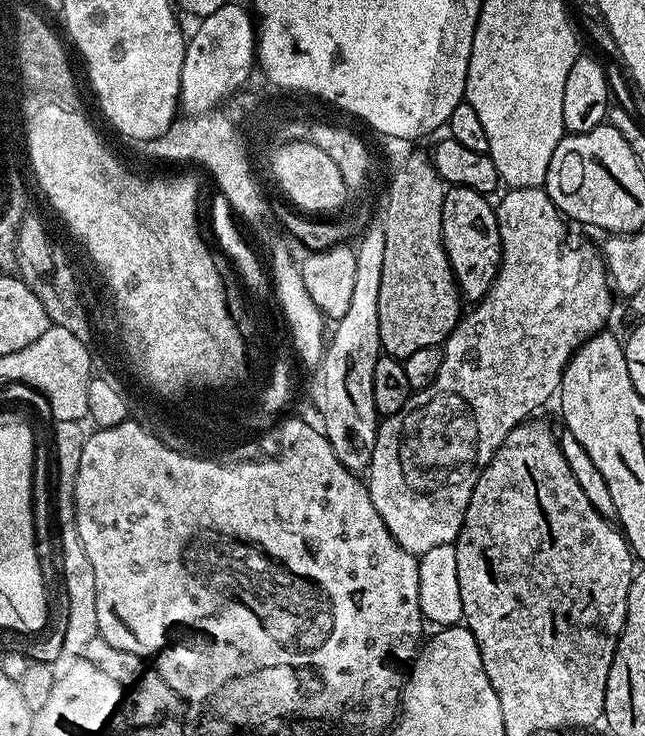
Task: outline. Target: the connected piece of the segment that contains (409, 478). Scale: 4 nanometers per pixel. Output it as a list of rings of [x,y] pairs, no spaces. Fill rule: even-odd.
[[[508,188],[505,196],[495,205],[497,221],[500,223],[501,232],[501,262],[497,270],[496,280],[492,284],[484,298],[475,305],[472,313],[465,315],[456,329],[444,341],[444,357],[442,358],[442,370],[438,370],[438,378],[430,386],[413,391],[412,397],[398,410],[398,414],[385,416],[379,421],[376,429],[376,441],[374,442],[374,454],[366,473],[368,493],[374,502],[374,510],[382,514],[382,522],[386,522],[386,530],[407,552],[419,558],[424,552],[434,546],[451,544],[460,535],[460,527],[464,524],[464,515],[468,509],[470,498],[474,494],[474,486],[478,478],[486,470],[486,466],[494,458],[494,454],[504,444],[504,439],[518,425],[525,423],[548,399],[555,397],[560,391],[560,379],[564,377],[564,367],[572,353],[588,339],[596,335],[605,327],[608,315],[612,312],[613,289],[610,287],[607,266],[601,253],[591,248],[588,244],[571,244],[568,241],[568,232],[564,229],[565,217],[554,206],[554,202],[544,191],[539,188]]]

